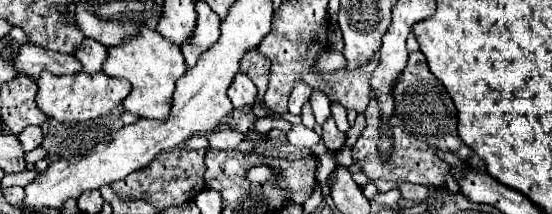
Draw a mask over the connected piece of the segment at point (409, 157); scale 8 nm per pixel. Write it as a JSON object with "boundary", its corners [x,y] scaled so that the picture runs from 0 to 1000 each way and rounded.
{"boundary":[[[745,243],[737,318],[726,346],[726,374],[716,402],[716,533],[705,570],[705,598],[712,607],[712,720],[705,748],[690,748],[683,729],[683,664],[687,664],[687,514],[683,467],[672,458],[661,551],[665,589],[658,626],[650,636],[643,692],[639,692],[639,748],[654,776],[654,804],[668,841],[712,841],[712,850],[745,850],[745,860],[766,860],[766,869],[803,869],[806,822],[817,813],[813,766],[806,766],[788,701],[817,701],[832,720],[839,748],[853,766],[861,794],[879,794],[879,766],[864,748],[857,701],[839,673],[839,654],[828,626],[828,514],[803,411],[803,393],[781,346],[774,280],[766,243]]]}

